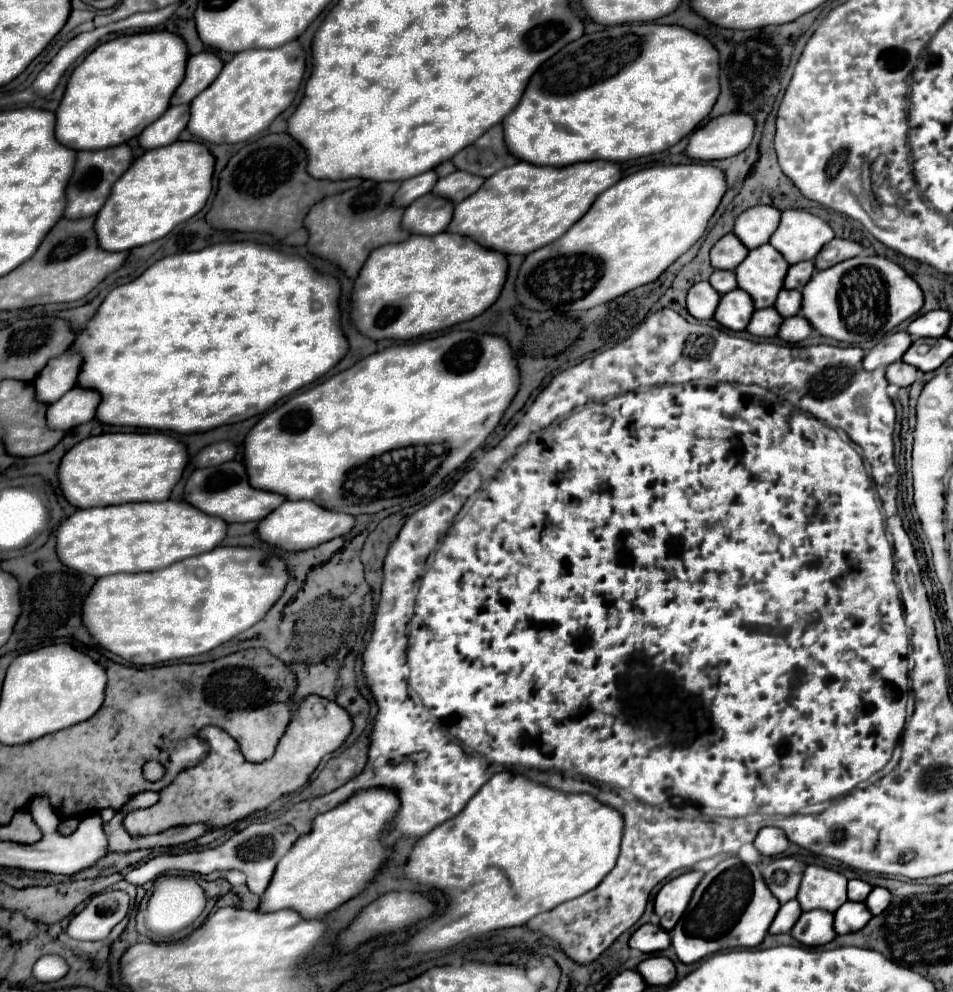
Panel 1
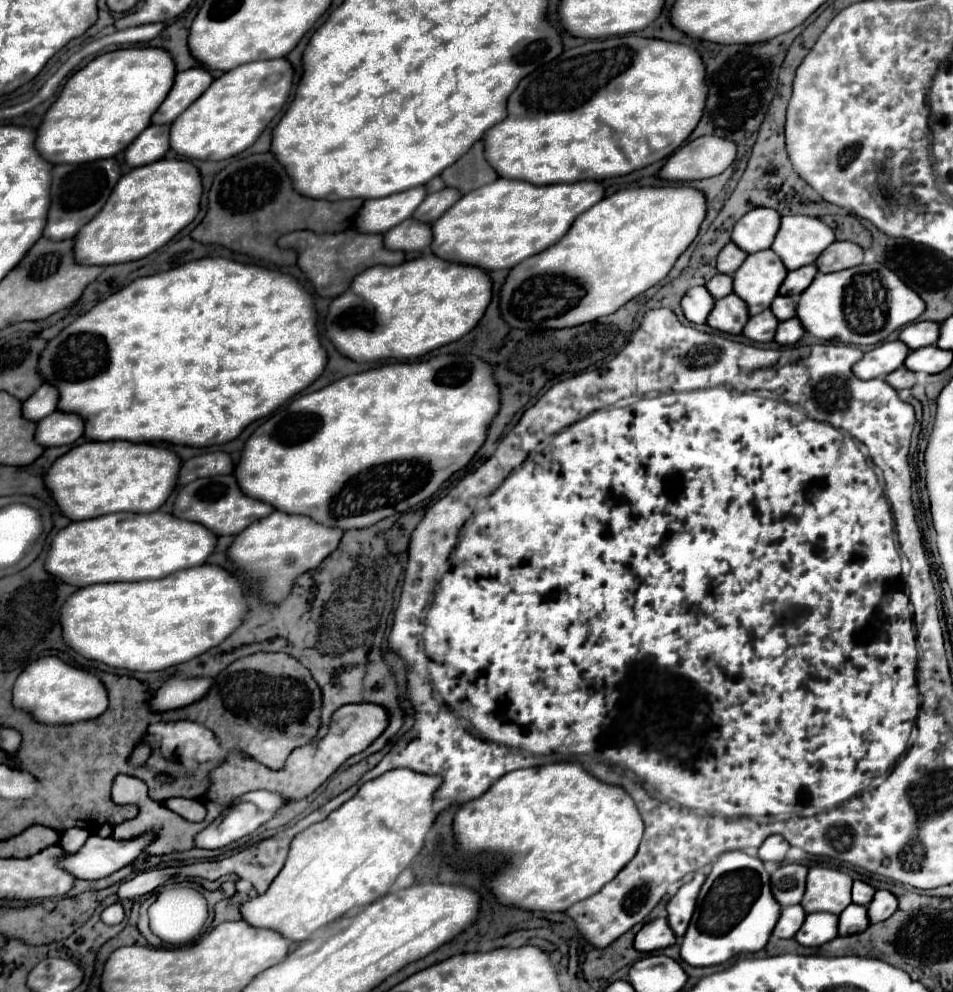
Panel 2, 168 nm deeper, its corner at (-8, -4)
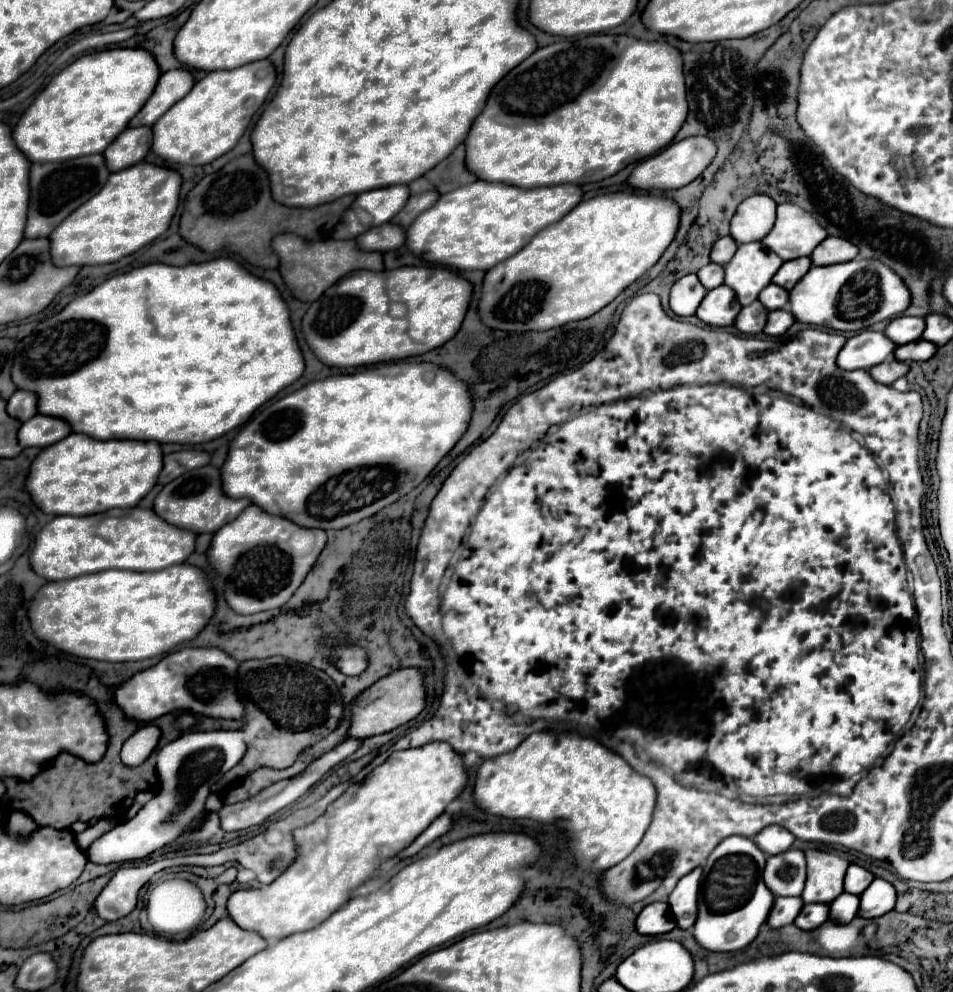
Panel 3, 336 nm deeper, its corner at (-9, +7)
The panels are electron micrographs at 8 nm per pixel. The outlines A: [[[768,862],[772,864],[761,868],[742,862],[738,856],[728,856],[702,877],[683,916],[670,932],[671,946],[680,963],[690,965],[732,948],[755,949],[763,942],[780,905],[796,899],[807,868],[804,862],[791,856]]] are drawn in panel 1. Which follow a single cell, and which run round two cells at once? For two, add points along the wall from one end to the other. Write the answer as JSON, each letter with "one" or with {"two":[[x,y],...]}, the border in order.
{"A":{"two":[[762,868],[762,878],[765,885],[780,904]]}}

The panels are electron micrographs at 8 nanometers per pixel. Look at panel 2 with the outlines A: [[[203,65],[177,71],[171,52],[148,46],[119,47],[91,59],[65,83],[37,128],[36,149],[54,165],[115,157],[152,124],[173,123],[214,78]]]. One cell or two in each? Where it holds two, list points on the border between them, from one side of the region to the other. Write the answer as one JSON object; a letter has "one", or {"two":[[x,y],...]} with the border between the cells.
{"A":{"two":[[177,71],[169,91],[151,117],[150,121],[152,123]]}}

